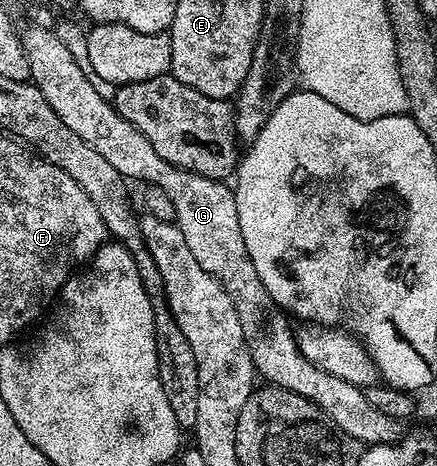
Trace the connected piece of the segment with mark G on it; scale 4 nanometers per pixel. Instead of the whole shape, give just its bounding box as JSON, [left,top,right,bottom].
[20,26,404,447]

